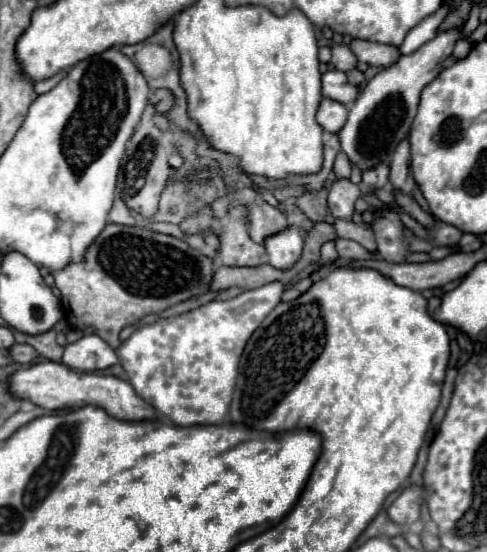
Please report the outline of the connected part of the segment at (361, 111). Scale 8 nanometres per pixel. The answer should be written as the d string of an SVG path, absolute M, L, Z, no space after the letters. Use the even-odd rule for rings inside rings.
M460 30L442 32L424 46L420 46L414 54L400 56L392 66L382 68L366 84L356 102L350 106L344 128L338 132L340 152L348 156L352 166L360 168L360 172L366 172L380 162L390 162L394 150L398 148L398 142L408 136L422 88L440 74L442 64L452 54L458 38L462 38Z

